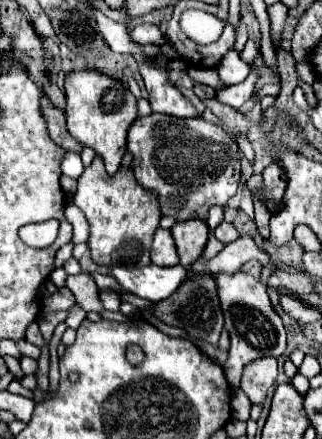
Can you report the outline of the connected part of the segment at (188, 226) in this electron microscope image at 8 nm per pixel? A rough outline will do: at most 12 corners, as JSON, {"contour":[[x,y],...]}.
{"contour":[[207,222],[171,228],[181,264],[189,268],[205,250]]}

